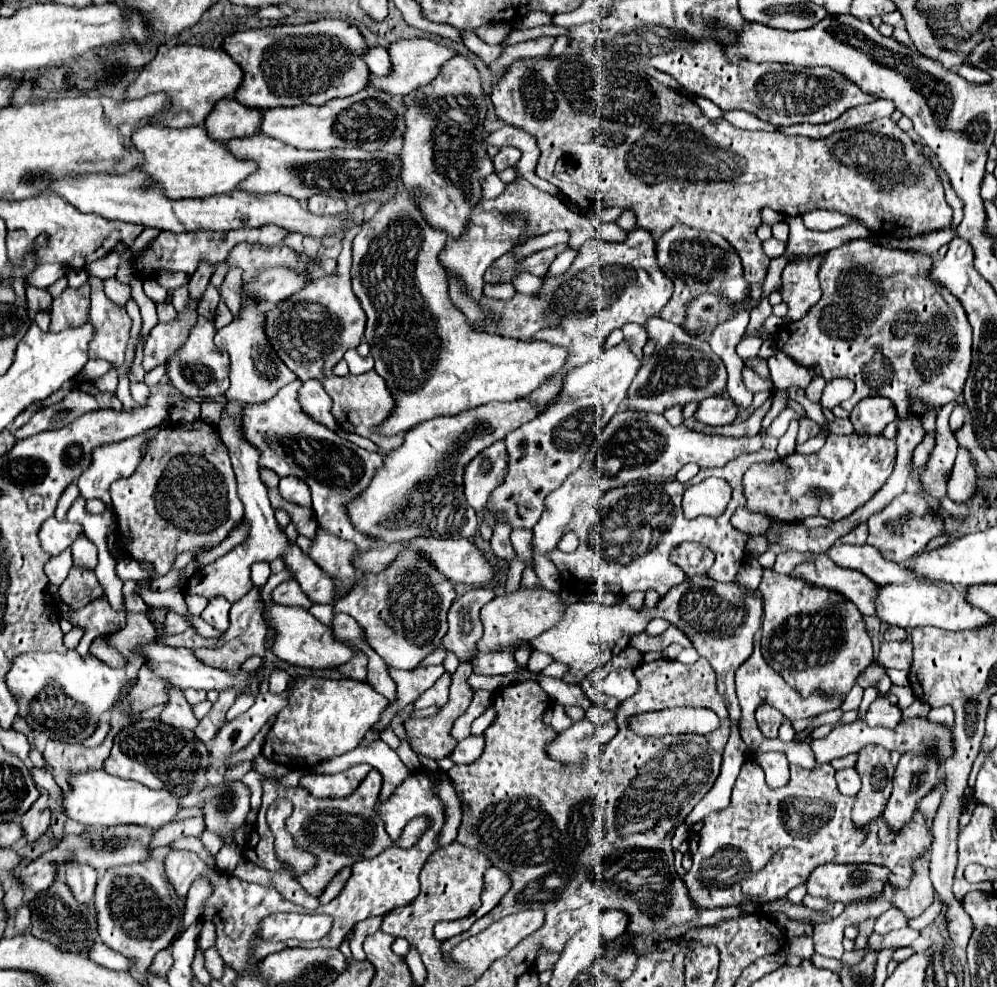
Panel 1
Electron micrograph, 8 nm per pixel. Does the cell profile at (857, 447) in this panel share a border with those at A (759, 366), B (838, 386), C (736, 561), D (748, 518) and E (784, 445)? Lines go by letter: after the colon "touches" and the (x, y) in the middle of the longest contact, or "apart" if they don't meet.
A: apart
B: apart
C: touches (746, 470)
D: touches (758, 512)
E: touches (787, 455)

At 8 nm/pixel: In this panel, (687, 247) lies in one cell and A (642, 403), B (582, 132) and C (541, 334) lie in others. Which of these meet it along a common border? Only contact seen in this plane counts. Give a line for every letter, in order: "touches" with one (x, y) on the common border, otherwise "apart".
A: touches (671, 322)
B: touches (717, 234)
C: touches (665, 274)

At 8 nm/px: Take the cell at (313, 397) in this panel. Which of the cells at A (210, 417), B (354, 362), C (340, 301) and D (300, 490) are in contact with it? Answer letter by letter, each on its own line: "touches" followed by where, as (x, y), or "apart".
A: apart
B: apart
C: touches (311, 378)
D: apart

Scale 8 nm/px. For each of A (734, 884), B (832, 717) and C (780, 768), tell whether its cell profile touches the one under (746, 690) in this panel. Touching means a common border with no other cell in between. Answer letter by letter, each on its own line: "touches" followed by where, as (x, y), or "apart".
A: touches (801, 766)
B: touches (827, 711)
C: touches (773, 750)

